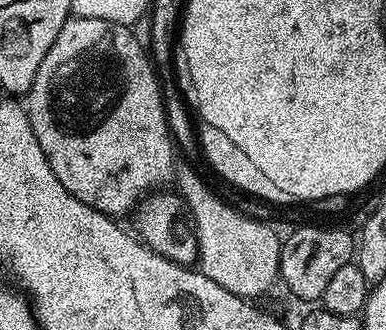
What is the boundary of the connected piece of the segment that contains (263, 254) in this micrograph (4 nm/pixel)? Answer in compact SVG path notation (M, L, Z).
M181 161L175 167L175 187L185 204L192 213L193 223L196 226L198 266L205 276L210 277L216 284L222 285L228 292L235 293L241 298L253 299L267 290L273 283L276 284L280 276L282 238L273 228L265 223L247 219L225 203L201 180L201 175L192 167L192 162Z

